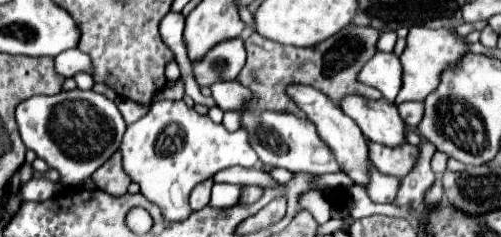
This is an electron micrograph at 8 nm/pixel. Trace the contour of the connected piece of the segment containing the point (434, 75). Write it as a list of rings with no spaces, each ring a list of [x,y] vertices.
[[[411,27],[407,35],[405,51],[401,53],[401,65],[403,65],[403,85],[397,95],[395,103],[403,101],[423,101],[427,93],[431,93],[439,83],[439,73],[455,63],[463,53],[467,53],[467,47],[463,41],[455,39],[447,29],[427,29],[427,27]]]

